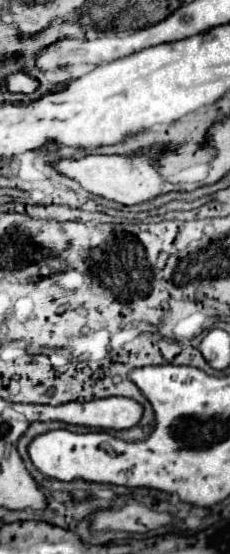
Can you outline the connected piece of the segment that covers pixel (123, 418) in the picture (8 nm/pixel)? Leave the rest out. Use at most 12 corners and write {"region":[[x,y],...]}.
{"region":[[111,396],[37,406],[41,422],[125,430],[143,406]]}

